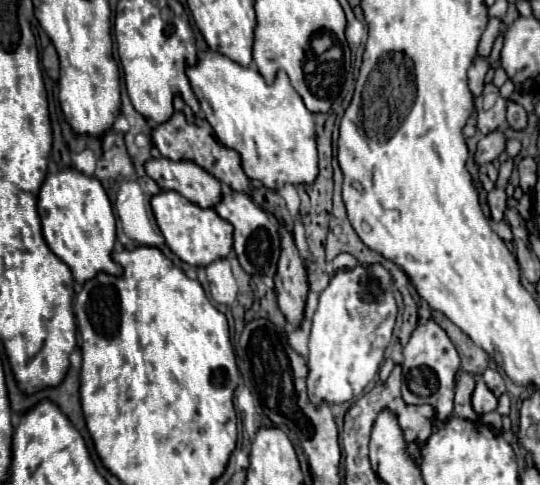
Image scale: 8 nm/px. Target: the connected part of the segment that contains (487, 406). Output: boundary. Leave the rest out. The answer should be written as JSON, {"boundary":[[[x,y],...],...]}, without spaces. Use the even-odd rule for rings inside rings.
{"boundary":[[[478,378],[478,382],[476,382],[476,388],[472,390],[472,408],[474,408],[474,412],[476,414],[488,414],[488,412],[492,412],[492,410],[496,410],[496,404],[498,404],[498,400],[496,400],[496,396],[490,392],[490,388]]]}

